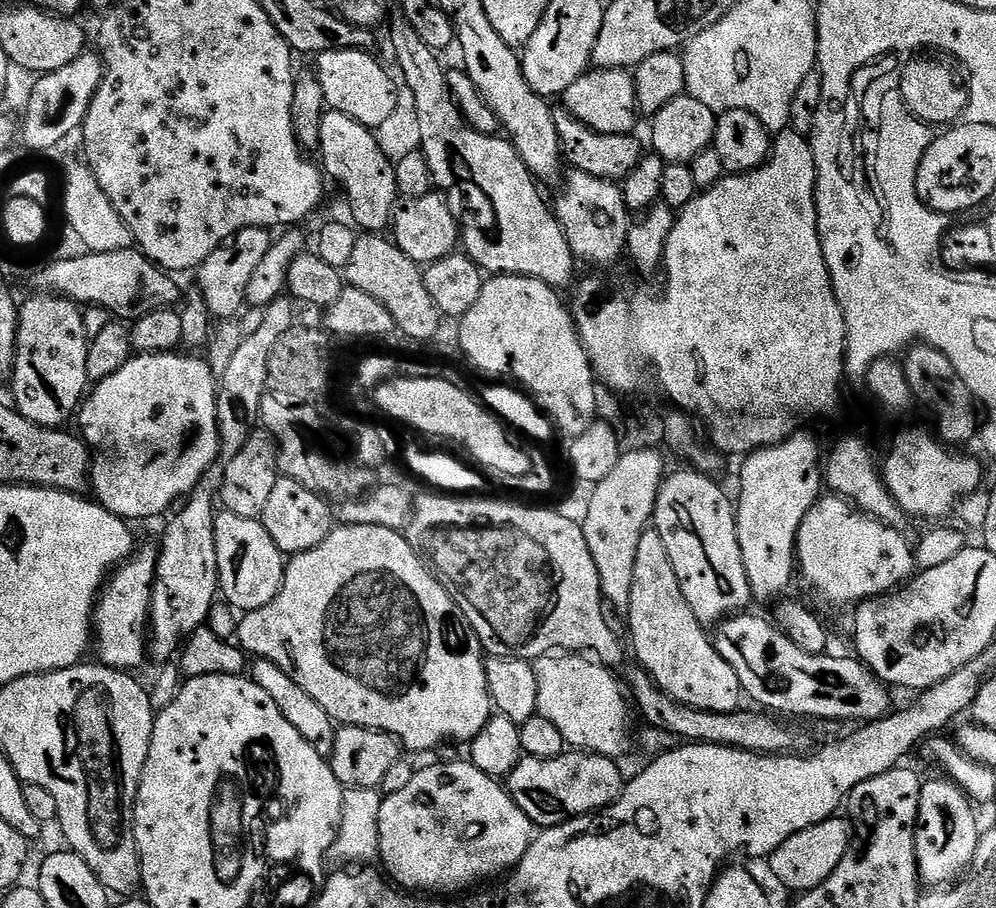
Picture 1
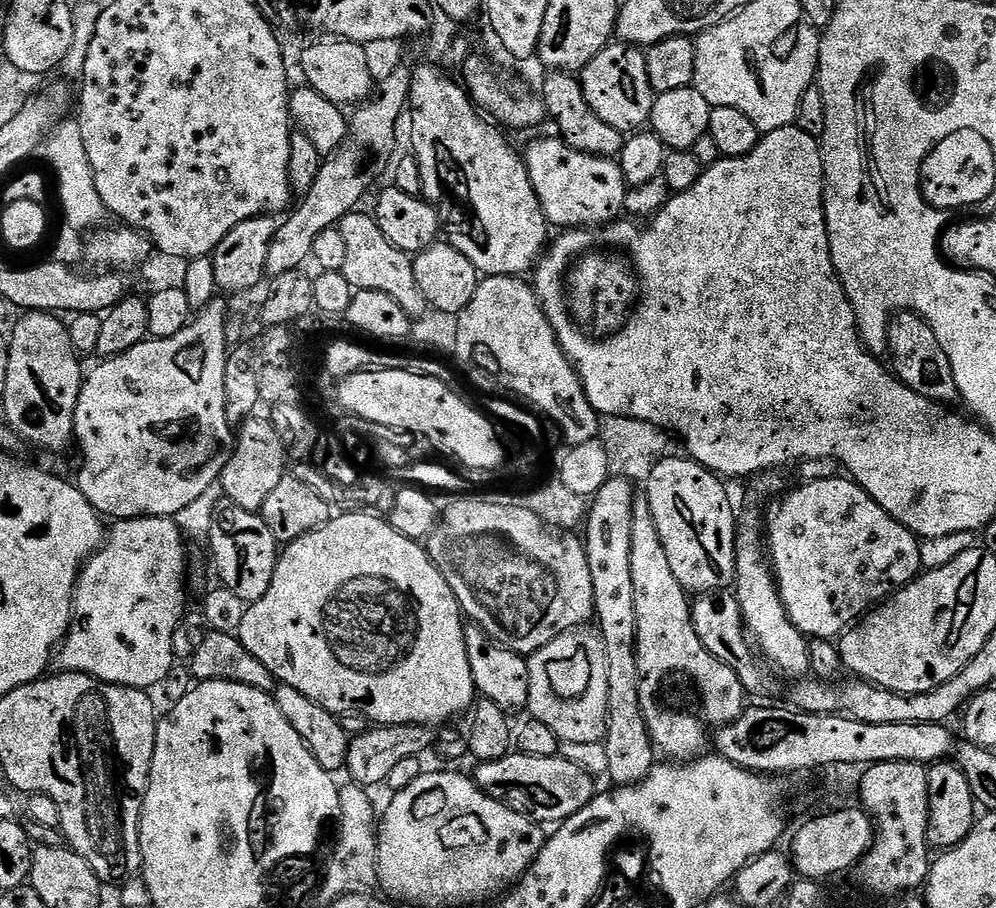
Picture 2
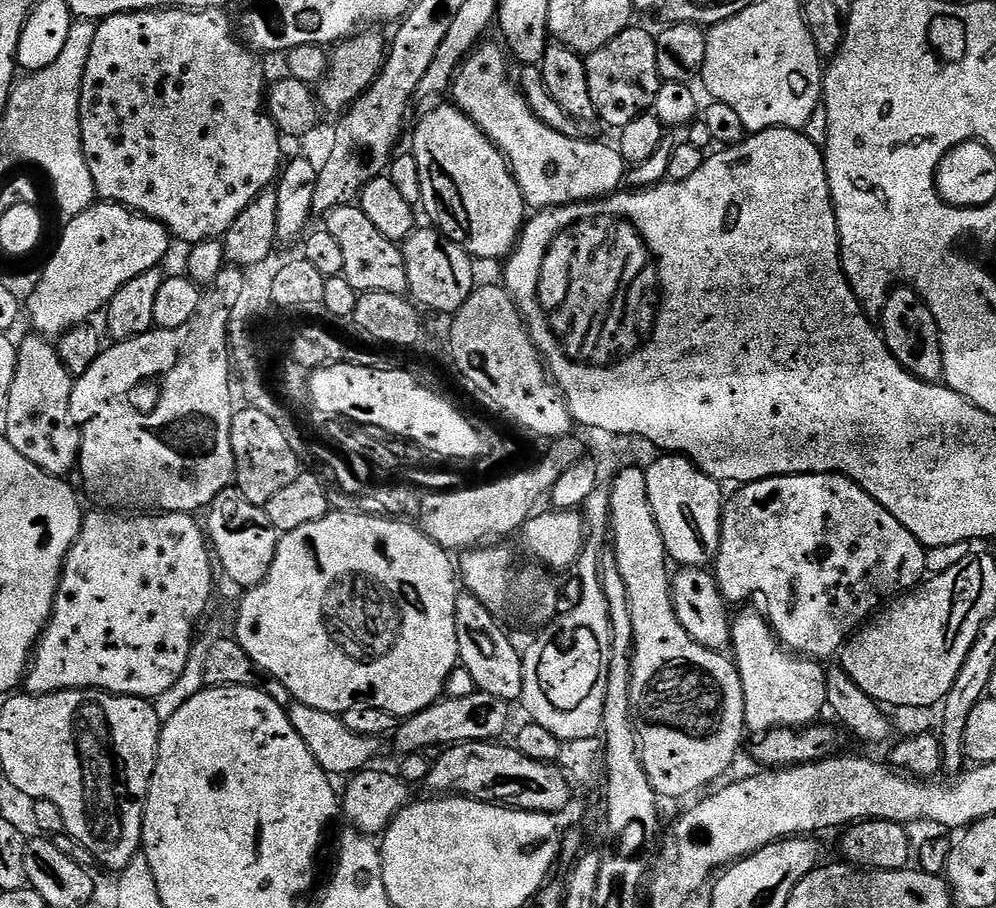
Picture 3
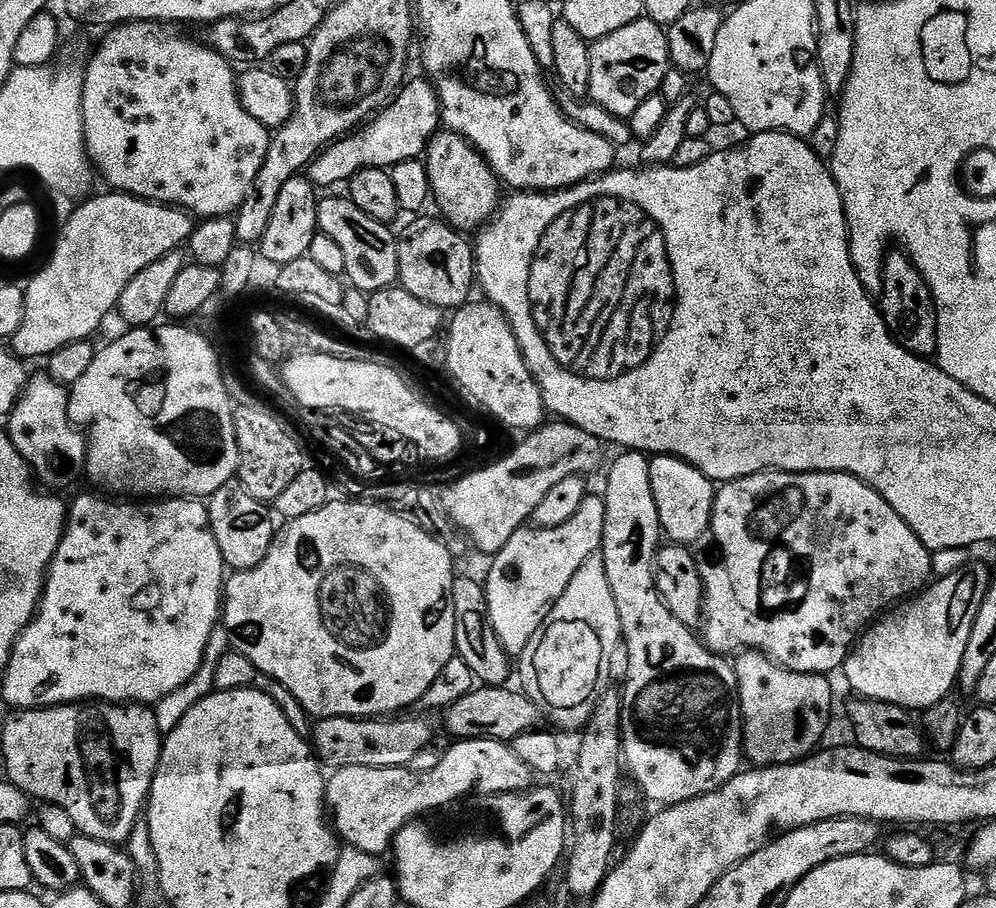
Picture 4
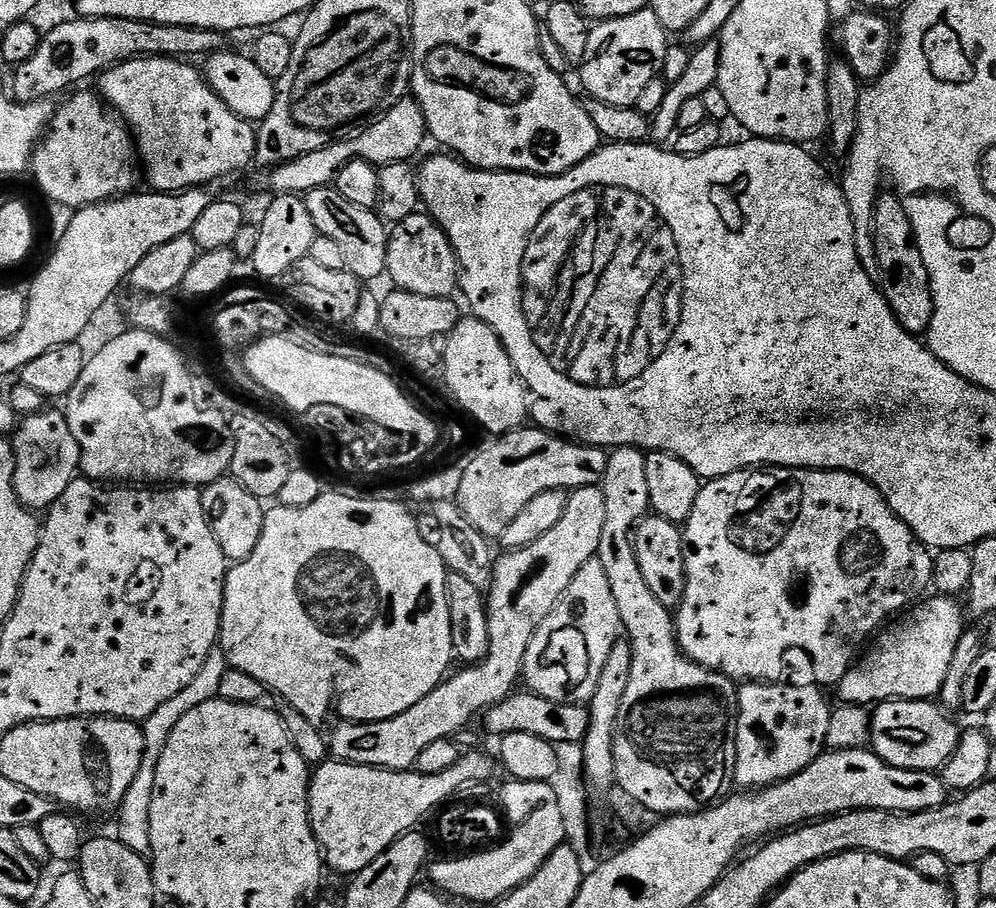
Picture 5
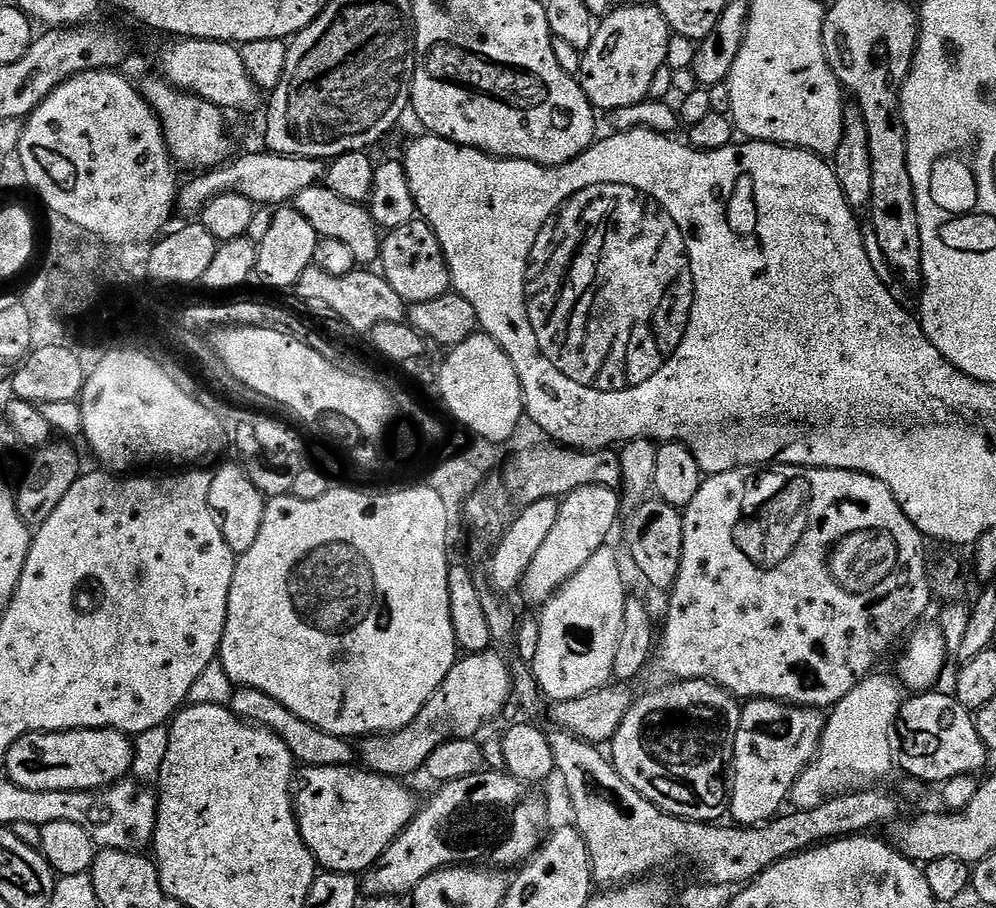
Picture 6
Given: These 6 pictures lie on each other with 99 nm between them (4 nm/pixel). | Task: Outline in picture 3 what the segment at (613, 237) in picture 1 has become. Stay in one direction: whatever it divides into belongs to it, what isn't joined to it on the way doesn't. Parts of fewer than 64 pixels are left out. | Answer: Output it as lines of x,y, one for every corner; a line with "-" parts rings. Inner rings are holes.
481,43
460,65
450,96
500,149
522,190
525,205
532,210
551,210
613,195
626,180
626,161
619,147
566,138
566,134
550,130
533,114
519,83
508,73
505,49
499,43
488,43

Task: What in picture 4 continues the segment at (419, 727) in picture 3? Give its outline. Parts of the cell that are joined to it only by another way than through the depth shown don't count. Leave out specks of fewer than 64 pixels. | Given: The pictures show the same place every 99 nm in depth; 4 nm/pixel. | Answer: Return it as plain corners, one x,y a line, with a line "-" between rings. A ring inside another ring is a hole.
476,686
473,692
460,696
448,708
444,724
456,740
503,740
510,742
527,732
537,731
542,724
542,708
523,691
511,692
511,687

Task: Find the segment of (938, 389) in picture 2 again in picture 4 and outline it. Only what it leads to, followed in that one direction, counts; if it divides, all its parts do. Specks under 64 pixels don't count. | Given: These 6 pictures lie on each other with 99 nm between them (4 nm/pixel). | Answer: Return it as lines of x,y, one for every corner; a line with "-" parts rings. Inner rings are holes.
891,251
885,257
882,287
879,292
880,310
884,313
884,321
889,330
892,331
893,338
910,354
925,358
935,357
936,347
938,346
936,303
932,297
932,292
928,288
928,283
916,269
915,262
903,251

